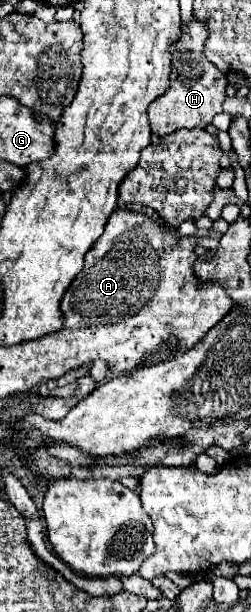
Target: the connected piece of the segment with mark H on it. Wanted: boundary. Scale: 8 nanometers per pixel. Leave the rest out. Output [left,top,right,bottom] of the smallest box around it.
[149,17,227,137]

